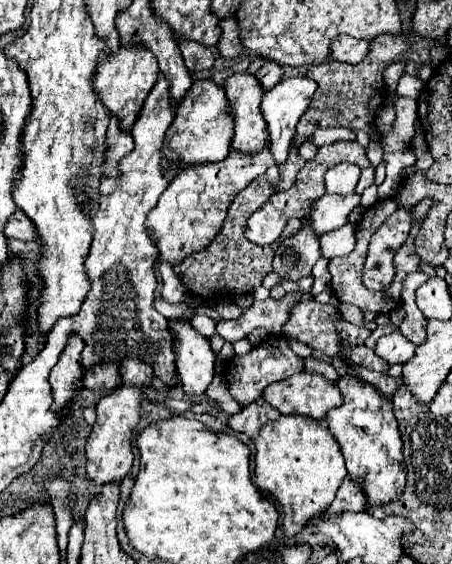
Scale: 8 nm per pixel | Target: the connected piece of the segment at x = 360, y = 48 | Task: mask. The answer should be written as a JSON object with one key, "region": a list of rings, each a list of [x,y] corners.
{"region":[[[338,35],[332,45],[332,59],[344,61],[344,63],[360,63],[368,51],[370,51],[370,41],[366,39],[354,39],[350,35]]]}

